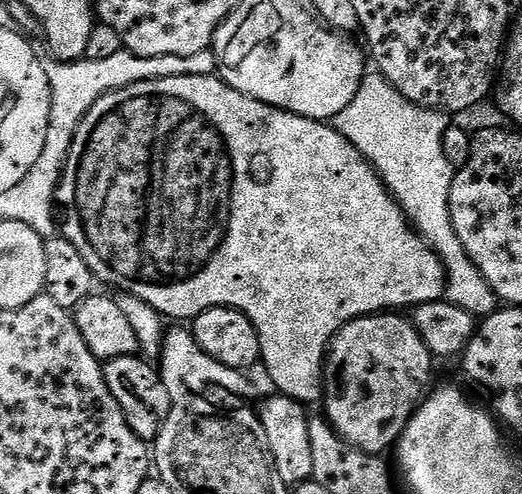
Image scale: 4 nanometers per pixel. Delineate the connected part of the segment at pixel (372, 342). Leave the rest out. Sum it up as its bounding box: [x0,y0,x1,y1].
[322,311,435,455]

